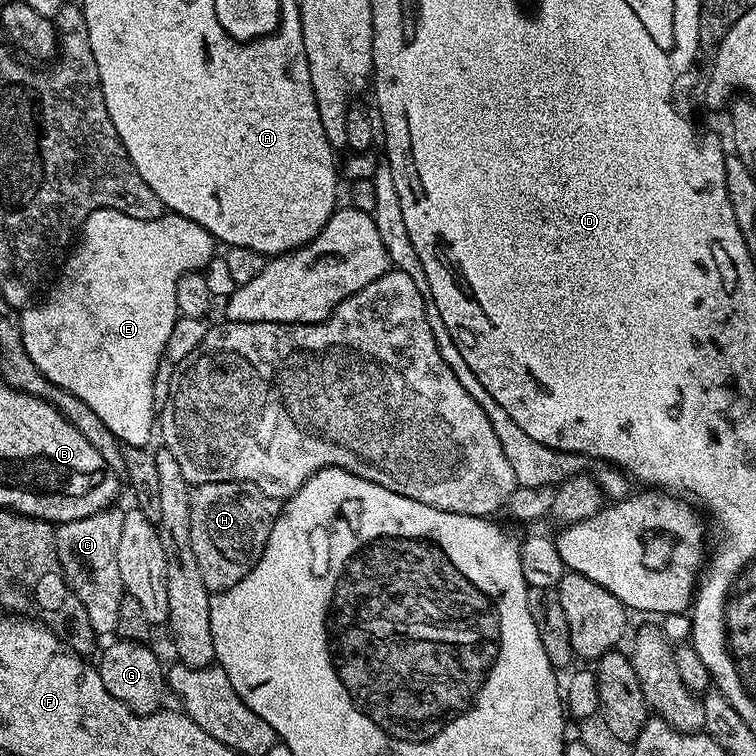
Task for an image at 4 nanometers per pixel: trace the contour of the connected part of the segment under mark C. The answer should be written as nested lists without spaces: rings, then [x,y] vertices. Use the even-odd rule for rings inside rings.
[[[113,506],[74,522],[55,525],[56,553],[60,568],[69,586],[78,594],[78,602],[86,606],[86,618],[98,634],[115,633],[118,626],[118,606],[126,595],[118,574],[118,541],[122,535],[124,512]]]

